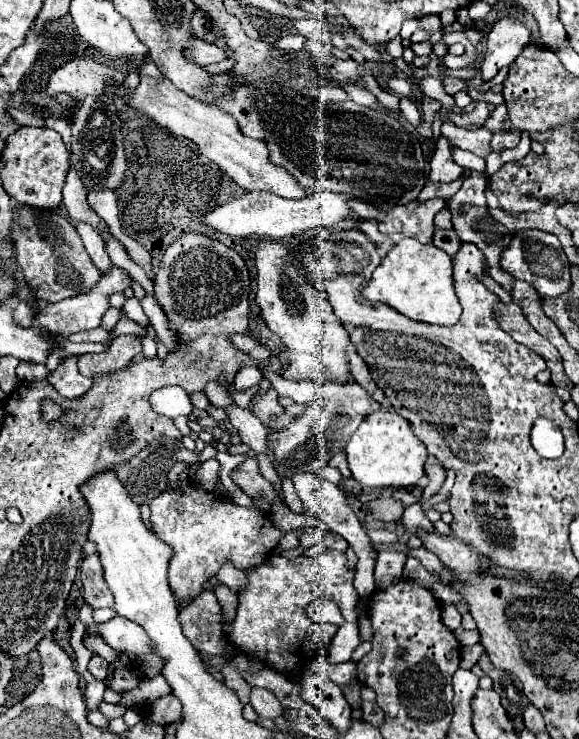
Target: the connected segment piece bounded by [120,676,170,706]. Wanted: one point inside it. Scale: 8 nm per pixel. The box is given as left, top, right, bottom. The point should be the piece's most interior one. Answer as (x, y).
(148, 690)

